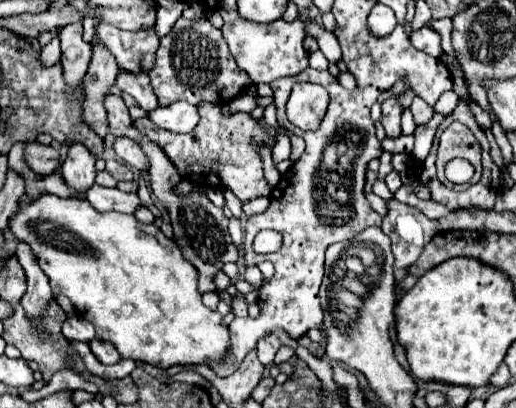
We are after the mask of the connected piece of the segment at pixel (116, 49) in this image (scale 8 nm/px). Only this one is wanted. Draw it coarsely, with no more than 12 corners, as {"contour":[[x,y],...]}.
{"contour":[[100,23],[90,45],[102,43],[130,73],[148,73],[160,37]]}

